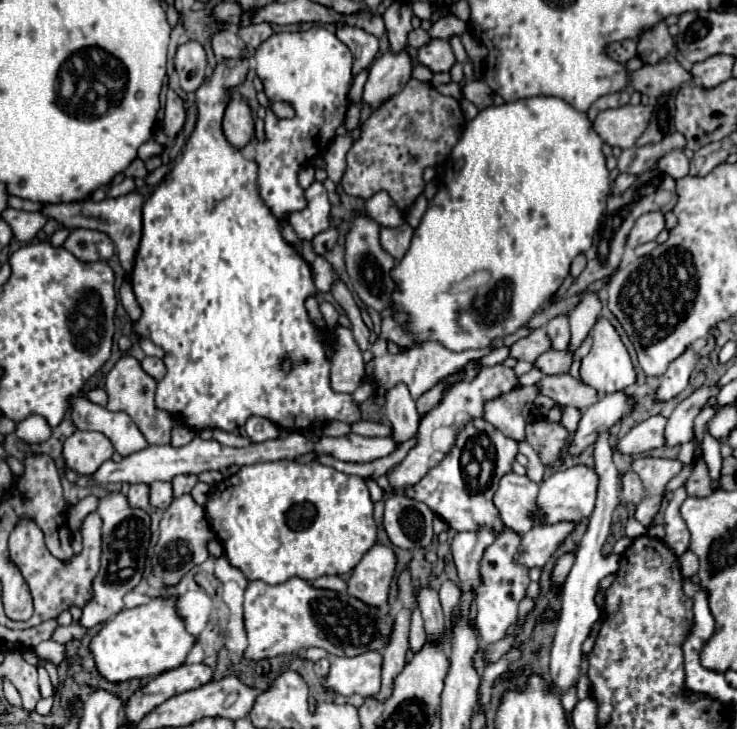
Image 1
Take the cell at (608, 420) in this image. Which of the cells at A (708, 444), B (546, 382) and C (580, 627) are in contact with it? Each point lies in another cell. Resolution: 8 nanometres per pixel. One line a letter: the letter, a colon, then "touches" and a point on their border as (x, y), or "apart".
A: apart
B: touches (590, 406)
C: touches (598, 434)

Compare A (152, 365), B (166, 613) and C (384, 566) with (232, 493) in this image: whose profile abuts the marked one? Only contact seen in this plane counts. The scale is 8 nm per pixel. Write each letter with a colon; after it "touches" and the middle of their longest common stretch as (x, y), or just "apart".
A: apart
B: apart
C: touches (361, 559)

